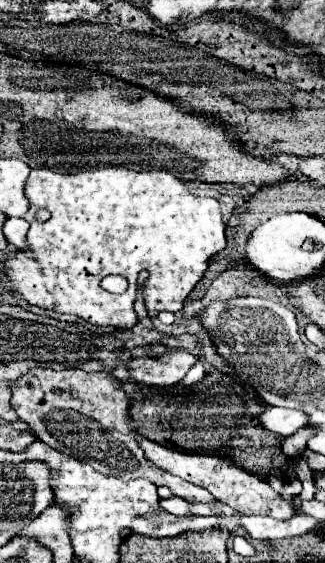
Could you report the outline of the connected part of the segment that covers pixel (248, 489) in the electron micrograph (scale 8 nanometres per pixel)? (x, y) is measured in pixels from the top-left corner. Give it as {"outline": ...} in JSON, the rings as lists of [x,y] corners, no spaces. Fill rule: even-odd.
{"outline":[[[142,435],[136,437],[138,445],[144,451],[144,457],[152,461],[158,469],[178,475],[198,487],[208,489],[220,503],[230,505],[234,511],[240,515],[268,515],[274,519],[290,519],[294,515],[294,505],[284,501],[268,483],[260,481],[256,475],[244,471],[240,465],[230,461],[228,457],[222,455],[202,455],[202,453],[186,453],[186,451],[176,451],[168,449],[164,445],[158,445]]]}

